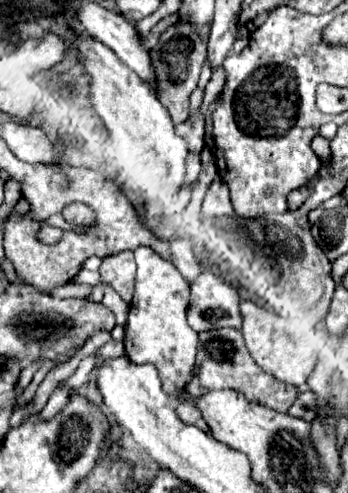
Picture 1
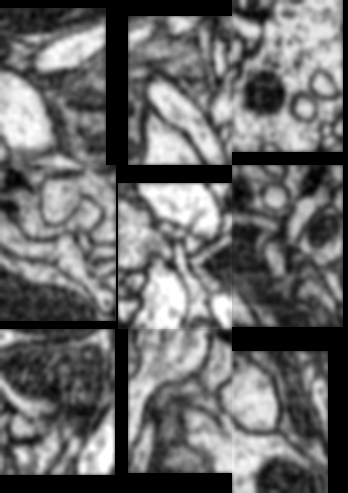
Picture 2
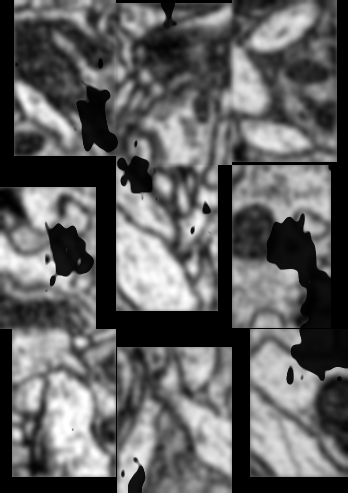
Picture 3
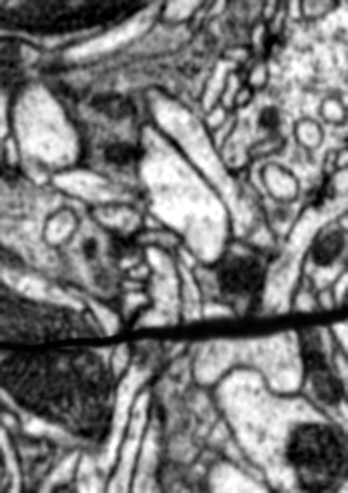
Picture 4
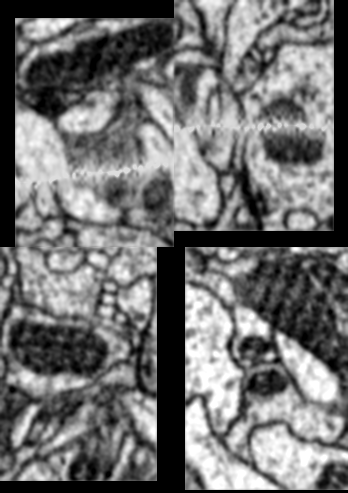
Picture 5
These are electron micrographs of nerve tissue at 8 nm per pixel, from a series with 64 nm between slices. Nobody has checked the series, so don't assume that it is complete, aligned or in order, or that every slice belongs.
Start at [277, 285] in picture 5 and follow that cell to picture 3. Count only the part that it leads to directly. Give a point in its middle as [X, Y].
[60, 51]

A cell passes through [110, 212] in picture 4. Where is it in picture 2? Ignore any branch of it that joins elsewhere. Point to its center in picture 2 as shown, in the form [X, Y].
[132, 237]

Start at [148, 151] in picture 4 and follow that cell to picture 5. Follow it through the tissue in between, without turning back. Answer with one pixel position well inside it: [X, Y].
[188, 187]

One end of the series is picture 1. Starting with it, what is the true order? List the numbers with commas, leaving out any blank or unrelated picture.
1, 5, 3, 2, 4

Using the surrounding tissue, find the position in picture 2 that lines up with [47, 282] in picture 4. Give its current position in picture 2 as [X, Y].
[46, 263]

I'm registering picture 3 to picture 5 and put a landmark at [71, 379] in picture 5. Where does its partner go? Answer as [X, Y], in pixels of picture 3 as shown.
[184, 9]

